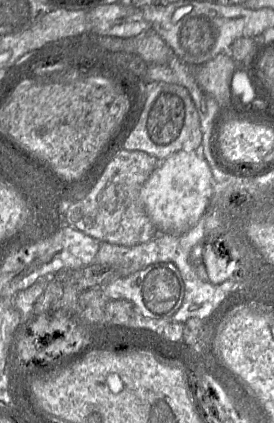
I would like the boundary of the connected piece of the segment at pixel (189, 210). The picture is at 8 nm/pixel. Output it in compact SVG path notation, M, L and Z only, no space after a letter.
M201 146L196 151L179 151L168 156L140 189L143 208L159 233L182 234L192 228L207 210L212 197L212 172L201 155Z

